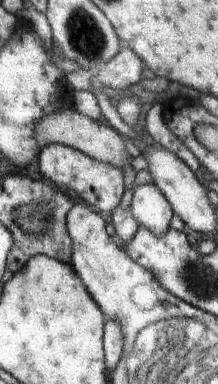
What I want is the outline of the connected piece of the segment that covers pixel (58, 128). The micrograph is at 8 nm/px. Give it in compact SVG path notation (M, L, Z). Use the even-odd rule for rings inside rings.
M70 104L47 117L43 117L37 123L35 137L39 142L39 148L50 143L68 145L70 148L79 149L80 152L87 153L93 159L103 161L121 171L125 171L129 166L132 167L133 157L124 146L126 138L108 123L96 122L81 115Z

